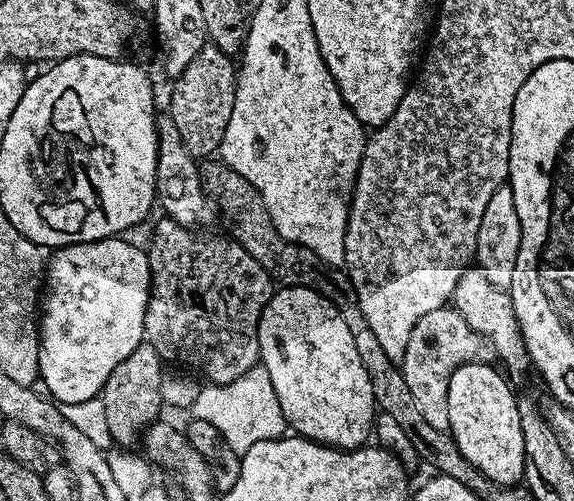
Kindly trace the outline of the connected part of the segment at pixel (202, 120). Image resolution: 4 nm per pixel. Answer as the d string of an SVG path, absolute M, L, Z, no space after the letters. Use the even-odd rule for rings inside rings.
M207 42L183 73L175 78L166 111L177 126L178 133L182 133L183 145L192 158L209 158L219 150L234 109L237 74L235 60L215 44Z

